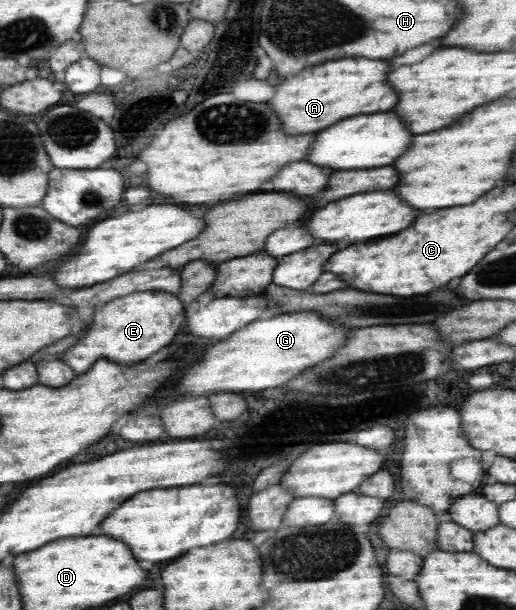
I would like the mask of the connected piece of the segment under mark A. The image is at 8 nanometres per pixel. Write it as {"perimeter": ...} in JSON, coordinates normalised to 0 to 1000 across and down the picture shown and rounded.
{"perimeter":[[[674,93],[659,100],[636,100],[628,107],[589,113],[574,126],[558,126],[535,139],[531,159],[519,166],[535,185],[543,185],[543,198],[550,198],[550,211],[558,218],[609,218],[647,205],[659,195],[678,189],[717,189],[756,182],[771,159],[764,146],[744,133],[748,130],[748,103],[702,93]]]}

